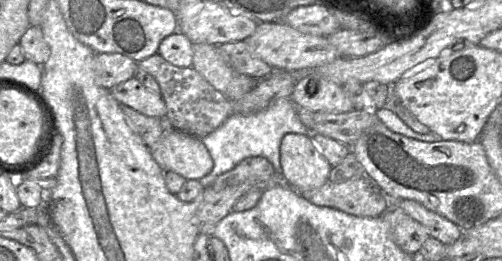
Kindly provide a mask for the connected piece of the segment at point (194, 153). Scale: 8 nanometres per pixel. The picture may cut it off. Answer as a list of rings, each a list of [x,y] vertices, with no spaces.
[[[167,127],[160,141],[152,148],[151,154],[161,169],[177,173],[186,180],[199,180],[213,167],[213,160],[201,138]]]

